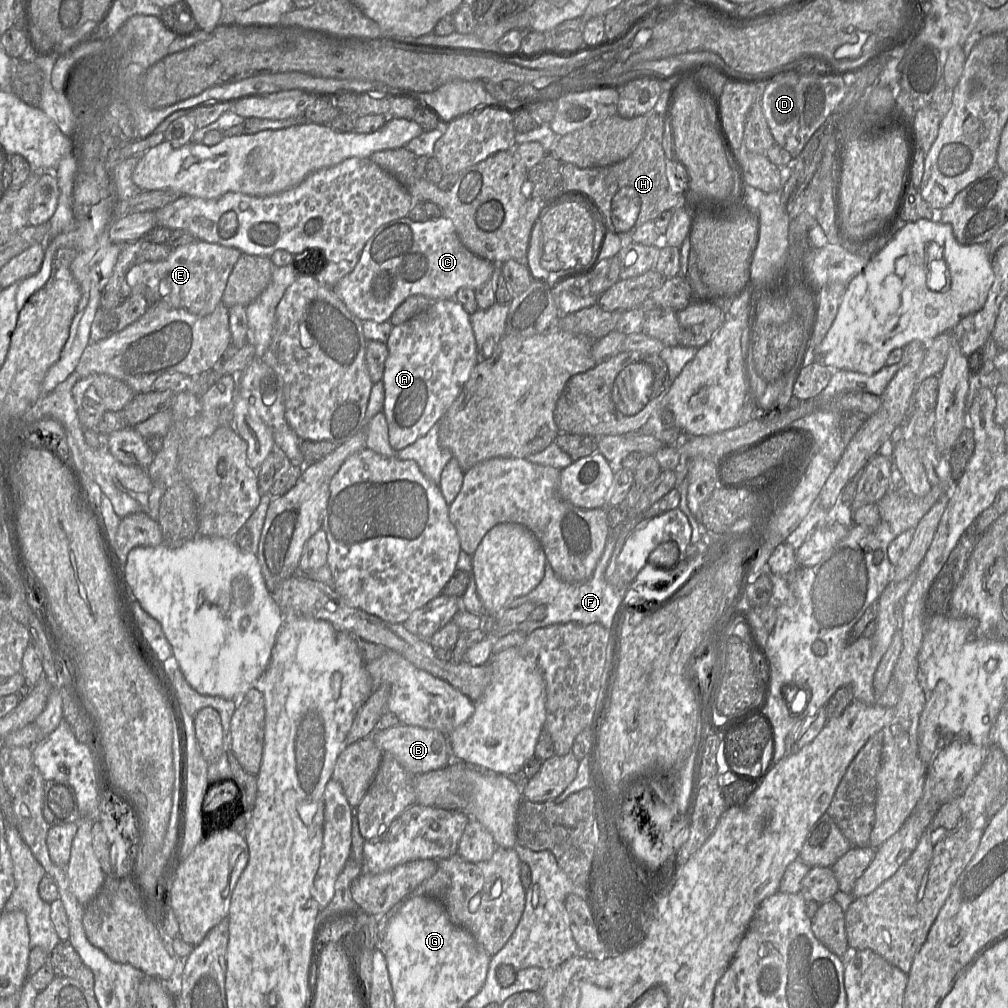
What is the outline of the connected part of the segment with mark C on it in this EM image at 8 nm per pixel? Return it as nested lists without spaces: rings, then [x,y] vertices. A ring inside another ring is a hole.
[[[407,217],[381,225],[363,247],[356,266],[333,288],[348,310],[362,321],[389,322],[397,307],[412,295],[423,295],[433,301],[454,299],[460,288],[477,287],[489,281],[498,264],[478,257],[460,241],[452,221],[446,217],[414,222]]]

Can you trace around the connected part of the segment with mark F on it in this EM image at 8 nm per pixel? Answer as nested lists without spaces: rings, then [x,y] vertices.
[[[621,523],[618,524],[607,538],[604,552],[599,559],[592,576],[584,582],[569,583],[561,580],[555,574],[551,565],[547,562],[542,581],[527,595],[515,600],[513,607],[524,602],[532,603],[535,606],[543,605],[546,608],[546,616],[538,621],[535,628],[526,629],[526,635],[532,631],[552,626],[555,624],[578,623],[589,625],[598,623],[607,628],[614,635],[620,629],[620,612],[627,590],[614,589],[605,578],[605,570],[613,558],[615,543],[620,533]]]

